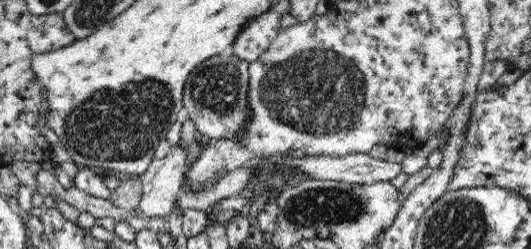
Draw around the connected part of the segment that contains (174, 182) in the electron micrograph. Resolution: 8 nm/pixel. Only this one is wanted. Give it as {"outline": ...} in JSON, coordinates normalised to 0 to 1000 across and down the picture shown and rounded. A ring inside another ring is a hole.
{"outline":[[[341,562],[333,582],[326,582],[324,602],[305,643],[288,643],[279,671],[279,683],[264,711],[262,731],[267,755],[267,799],[264,803],[258,847],[267,851],[273,867],[284,876],[313,867],[333,827],[333,791],[345,767],[343,739],[348,735],[348,691],[352,683],[352,598],[348,582],[341,582]]]}

